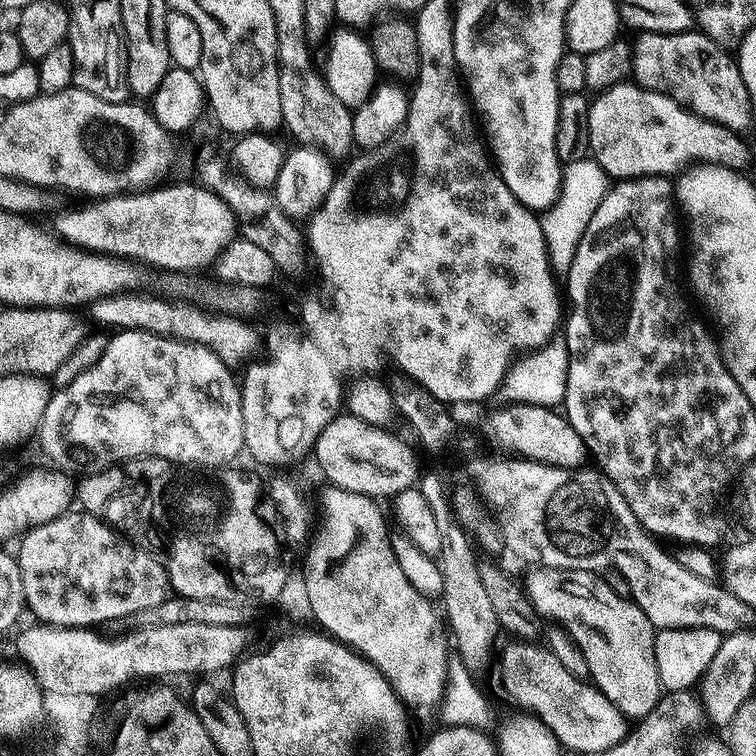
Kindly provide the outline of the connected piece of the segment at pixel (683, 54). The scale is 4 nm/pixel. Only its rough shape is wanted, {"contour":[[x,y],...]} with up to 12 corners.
{"contour":[[700,30],[640,32],[632,76],[744,134],[740,65]]}

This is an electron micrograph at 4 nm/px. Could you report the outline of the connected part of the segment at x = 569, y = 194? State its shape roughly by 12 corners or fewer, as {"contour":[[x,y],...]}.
{"contour":[[593,158],[565,164],[539,217],[548,263],[571,266],[610,187]]}

